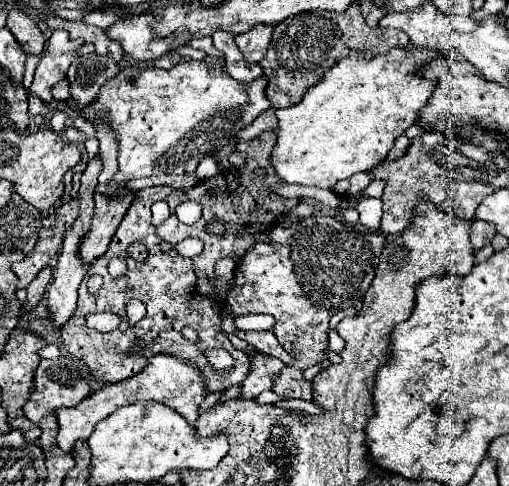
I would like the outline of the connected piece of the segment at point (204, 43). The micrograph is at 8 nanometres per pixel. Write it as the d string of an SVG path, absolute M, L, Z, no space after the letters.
M212 38L190 40L190 42L188 42L188 46L192 46L192 48L200 48L200 50L204 50L208 56L214 56L214 58L220 58L220 60L222 60L222 52L218 52L218 50L214 48L214 44L212 44Z

